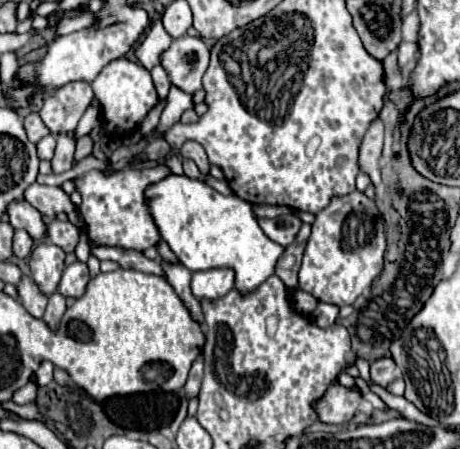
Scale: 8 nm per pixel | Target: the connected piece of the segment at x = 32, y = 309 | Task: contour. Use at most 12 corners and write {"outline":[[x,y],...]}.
{"outline":[[30,276],[18,282],[22,306],[36,318],[42,318],[46,296]]}

